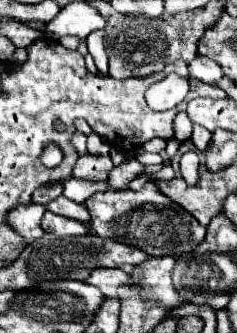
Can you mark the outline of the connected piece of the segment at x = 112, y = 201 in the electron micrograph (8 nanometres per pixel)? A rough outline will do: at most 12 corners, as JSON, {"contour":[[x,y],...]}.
{"contour":[[151,182],[85,200],[97,236],[147,256],[181,256],[205,238]]}

